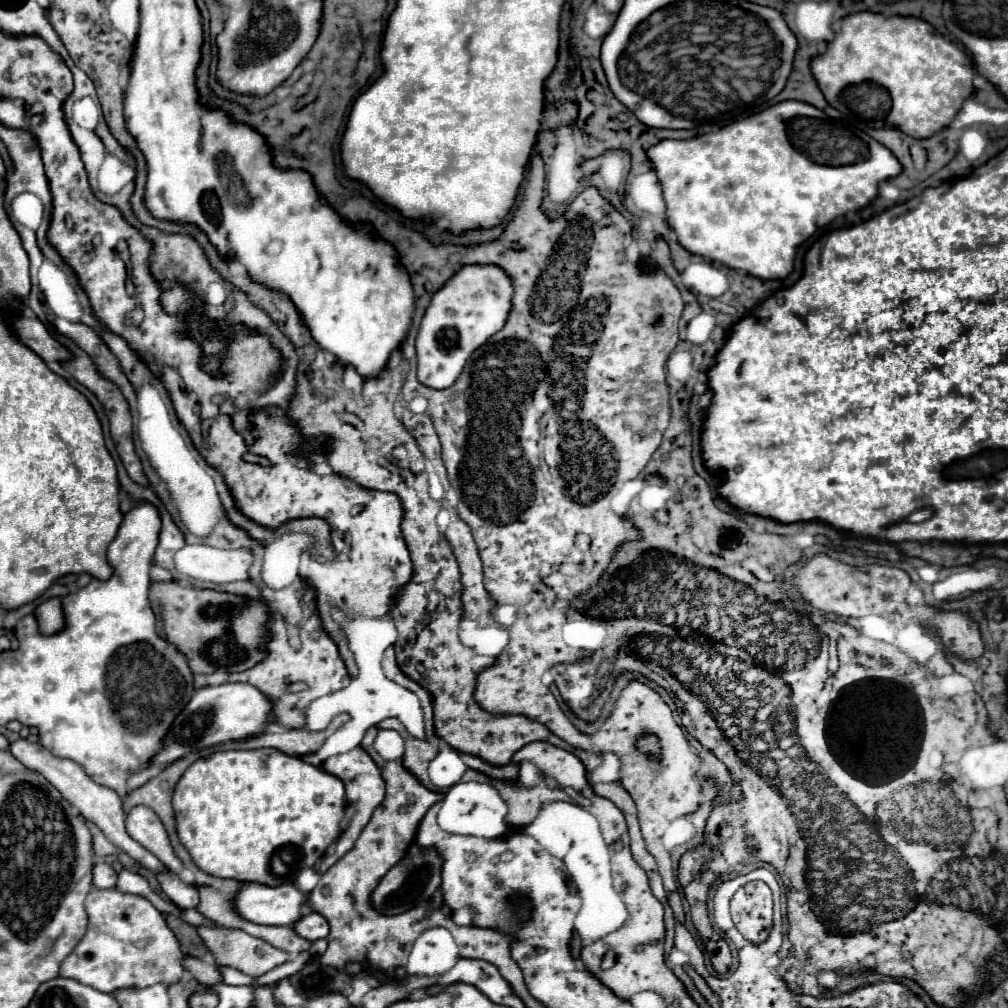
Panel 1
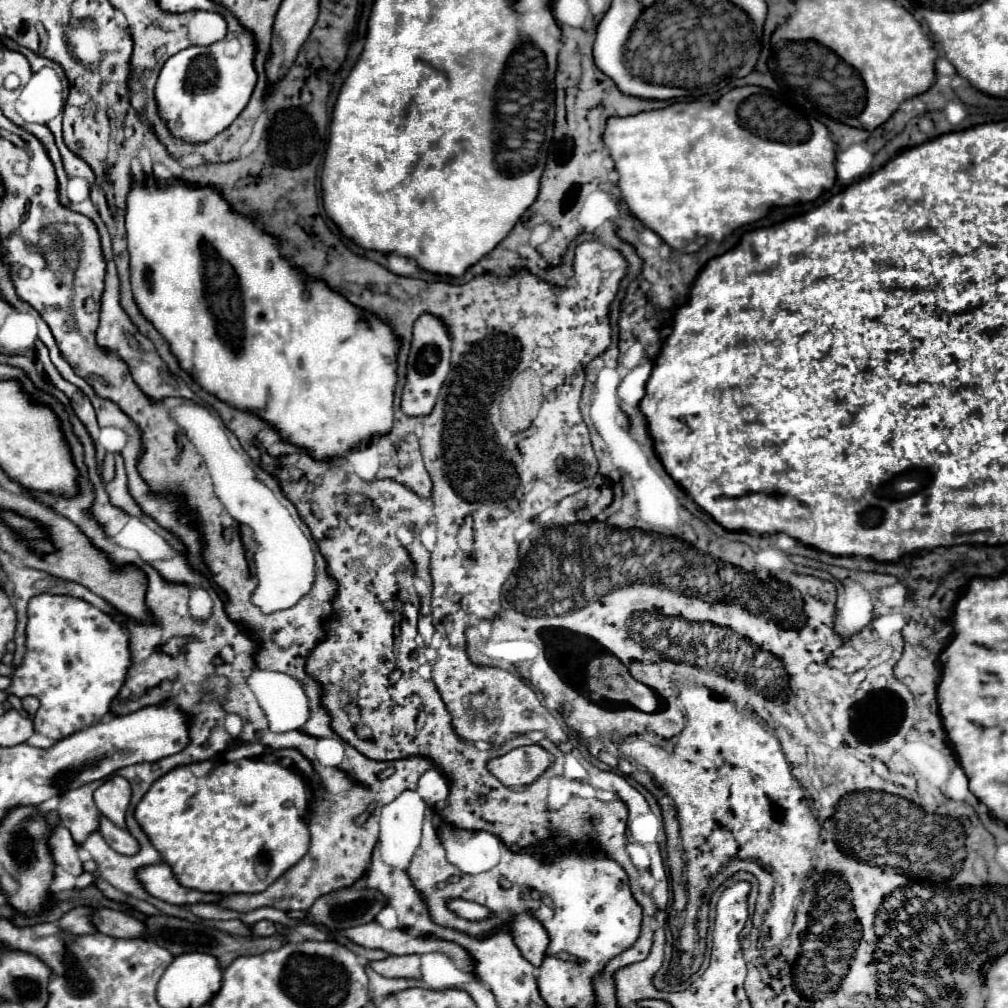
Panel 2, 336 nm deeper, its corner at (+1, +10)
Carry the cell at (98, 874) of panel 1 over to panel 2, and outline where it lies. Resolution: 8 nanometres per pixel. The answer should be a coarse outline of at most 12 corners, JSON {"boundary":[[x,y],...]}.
{"boundary":[[62,825],[54,833],[54,861],[74,877],[84,873],[78,845]]}

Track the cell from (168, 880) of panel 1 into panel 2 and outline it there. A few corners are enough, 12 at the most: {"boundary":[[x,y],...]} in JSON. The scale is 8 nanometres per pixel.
{"boundary":[[102,817],[100,835],[122,855],[136,855],[138,841]]}

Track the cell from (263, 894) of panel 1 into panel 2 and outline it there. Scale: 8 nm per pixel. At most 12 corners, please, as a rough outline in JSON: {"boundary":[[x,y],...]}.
{"boundary":[[166,863],[138,871],[150,895],[174,905],[218,903],[224,895],[178,883]]}

